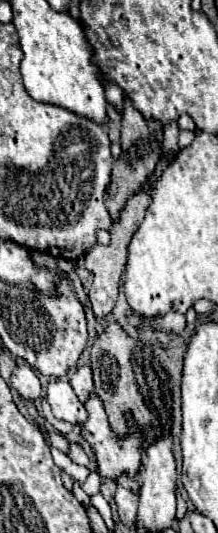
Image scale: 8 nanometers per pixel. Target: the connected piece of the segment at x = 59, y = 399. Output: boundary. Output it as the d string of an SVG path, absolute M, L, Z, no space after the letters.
M52 379L46 389L46 399L52 407L54 417L64 419L74 425L82 425L86 421L86 409L74 395L72 387L64 379Z

